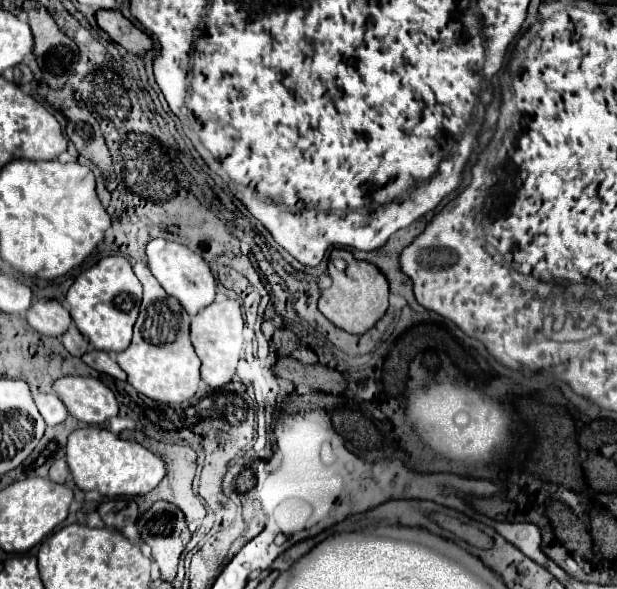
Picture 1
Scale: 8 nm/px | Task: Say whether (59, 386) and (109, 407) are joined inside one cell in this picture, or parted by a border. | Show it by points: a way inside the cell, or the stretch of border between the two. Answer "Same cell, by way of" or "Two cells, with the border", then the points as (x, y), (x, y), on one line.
Same cell, by way of (84, 398)

